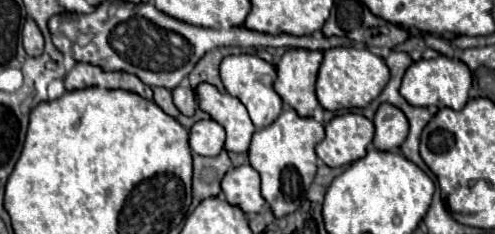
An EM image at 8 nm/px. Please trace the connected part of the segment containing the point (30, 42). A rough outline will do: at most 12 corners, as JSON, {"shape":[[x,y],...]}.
{"shape":[[26,20],[22,42],[28,56],[40,56],[44,38],[34,20]]}

